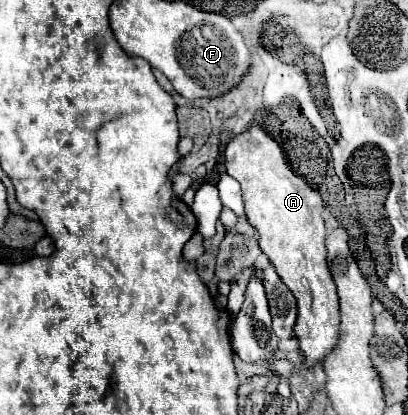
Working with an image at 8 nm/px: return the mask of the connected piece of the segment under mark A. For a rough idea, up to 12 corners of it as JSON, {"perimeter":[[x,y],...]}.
{"perimeter":[[262,128],[234,136],[260,248],[298,300],[312,368],[338,344],[322,198]]}

